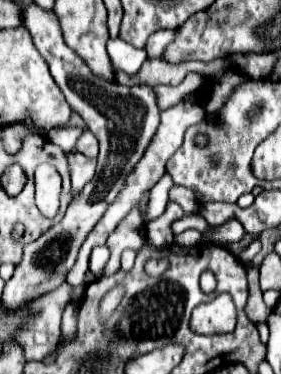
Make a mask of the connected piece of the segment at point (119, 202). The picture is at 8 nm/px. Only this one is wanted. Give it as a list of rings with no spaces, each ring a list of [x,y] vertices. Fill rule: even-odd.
[[[181,101],[177,105],[161,112],[161,125],[157,129],[157,135],[153,137],[153,143],[147,147],[145,155],[141,157],[141,163],[137,163],[133,175],[129,175],[129,183],[125,185],[125,191],[121,191],[121,195],[107,207],[105,215],[101,217],[101,221],[93,227],[93,231],[87,235],[85,243],[81,245],[79,249],[79,257],[77,257],[77,263],[73,265],[73,269],[69,271],[67,275],[67,283],[69,285],[85,285],[85,273],[87,273],[87,267],[89,267],[89,253],[95,245],[103,245],[107,235],[113,231],[113,227],[133,209],[137,207],[141,213],[145,211],[147,207],[147,199],[149,199],[149,189],[153,189],[153,185],[165,175],[165,163],[171,159],[171,155],[181,147],[183,143],[183,135],[187,131],[187,127],[191,125],[197,125],[205,119],[205,110],[201,104],[190,101]]]

